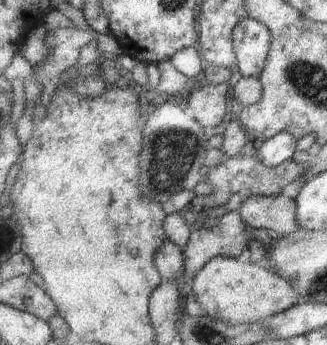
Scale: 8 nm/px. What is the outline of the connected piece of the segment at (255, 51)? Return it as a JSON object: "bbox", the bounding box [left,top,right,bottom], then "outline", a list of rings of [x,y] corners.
{"bbox":[234,17,273,80],"outline":[[[253,17],[244,18],[234,31],[234,38],[243,77],[261,80],[273,44],[270,28]]]}

